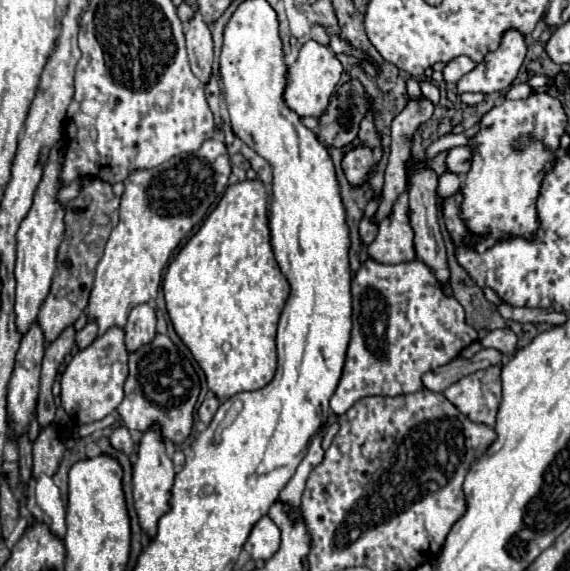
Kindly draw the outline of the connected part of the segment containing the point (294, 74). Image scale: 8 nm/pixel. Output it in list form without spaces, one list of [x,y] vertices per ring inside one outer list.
[[[308,40],[296,58],[294,64],[286,70],[286,86],[284,86],[284,104],[294,110],[298,116],[320,116],[326,110],[326,104],[340,82],[342,64],[336,60],[334,52],[314,40]]]

